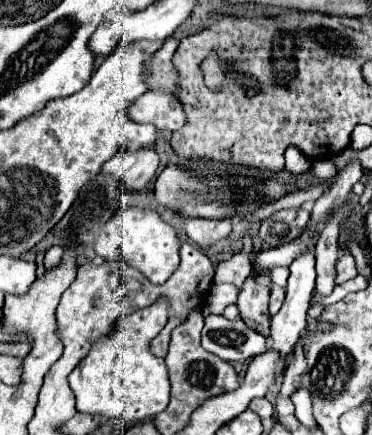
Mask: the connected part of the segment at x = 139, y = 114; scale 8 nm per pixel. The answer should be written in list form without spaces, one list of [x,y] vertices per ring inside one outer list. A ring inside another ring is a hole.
[[[161,91],[143,93],[131,103],[129,115],[135,123],[149,123],[159,131],[179,131],[187,123],[181,103]]]

